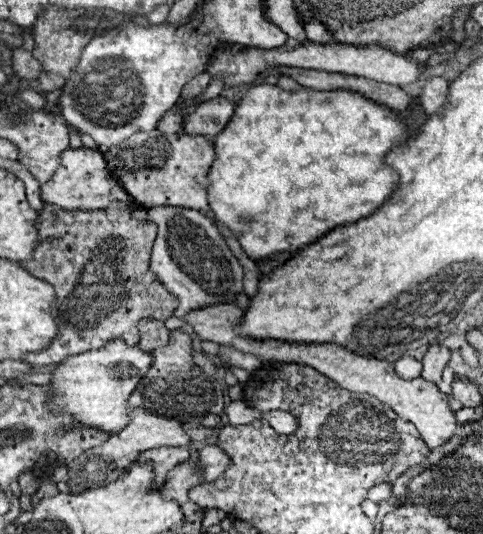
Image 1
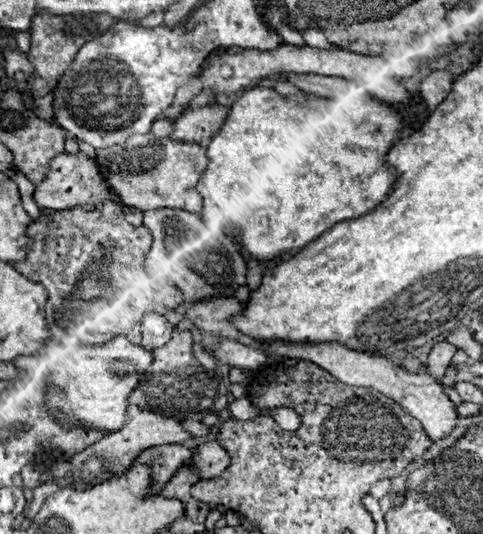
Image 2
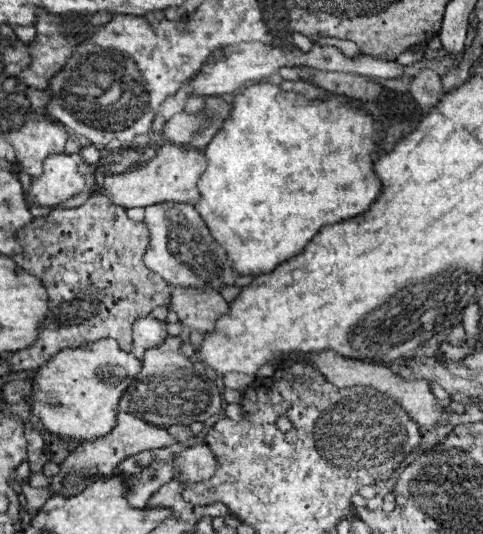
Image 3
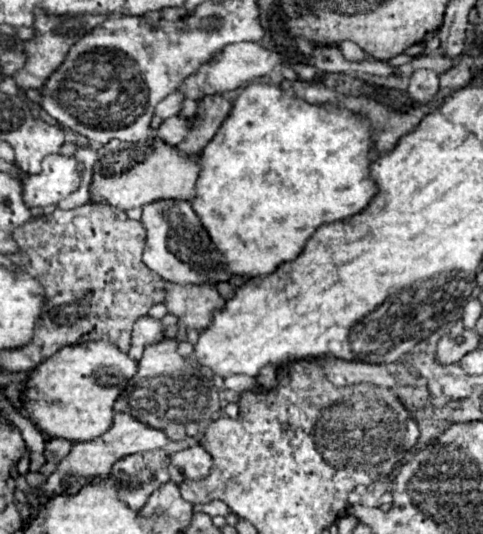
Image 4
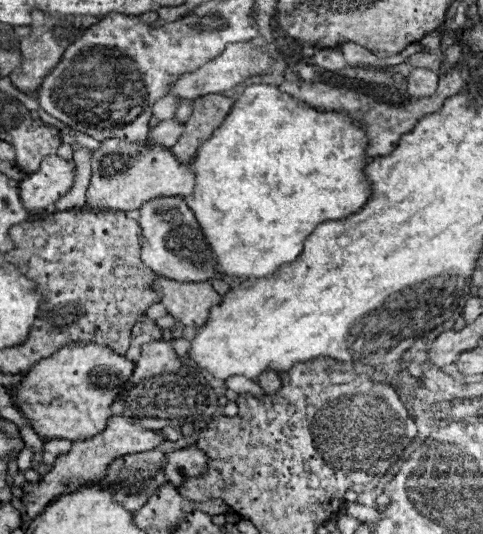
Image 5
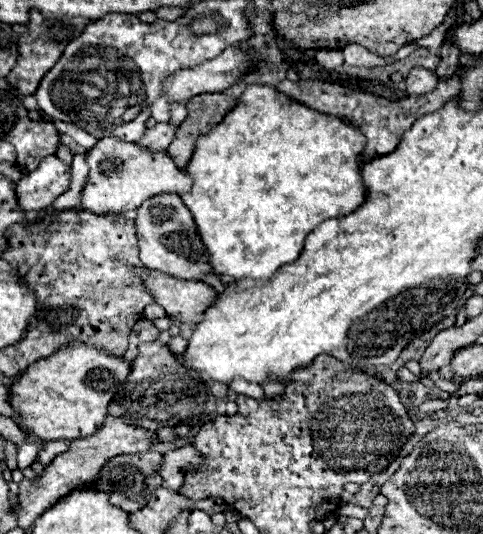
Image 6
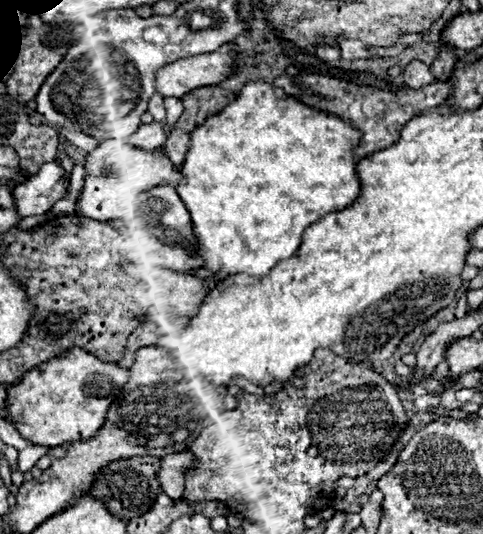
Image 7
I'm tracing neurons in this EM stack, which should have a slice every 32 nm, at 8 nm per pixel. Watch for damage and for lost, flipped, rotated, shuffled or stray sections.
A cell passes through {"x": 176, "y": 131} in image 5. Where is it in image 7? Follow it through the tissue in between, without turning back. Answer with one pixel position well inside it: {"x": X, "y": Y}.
{"x": 150, "y": 136}

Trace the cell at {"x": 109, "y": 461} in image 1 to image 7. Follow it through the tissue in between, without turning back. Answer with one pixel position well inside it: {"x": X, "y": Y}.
{"x": 38, "y": 500}

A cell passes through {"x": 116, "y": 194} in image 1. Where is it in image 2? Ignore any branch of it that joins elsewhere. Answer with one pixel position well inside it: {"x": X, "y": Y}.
{"x": 75, "y": 181}

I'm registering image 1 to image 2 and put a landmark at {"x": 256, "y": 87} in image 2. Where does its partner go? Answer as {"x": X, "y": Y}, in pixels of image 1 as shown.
{"x": 260, "y": 83}

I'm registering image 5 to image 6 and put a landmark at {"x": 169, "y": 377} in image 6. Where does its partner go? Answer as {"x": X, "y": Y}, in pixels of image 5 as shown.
{"x": 169, "y": 377}

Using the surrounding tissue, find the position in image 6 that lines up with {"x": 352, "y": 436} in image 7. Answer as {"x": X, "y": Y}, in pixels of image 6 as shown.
{"x": 354, "y": 441}

